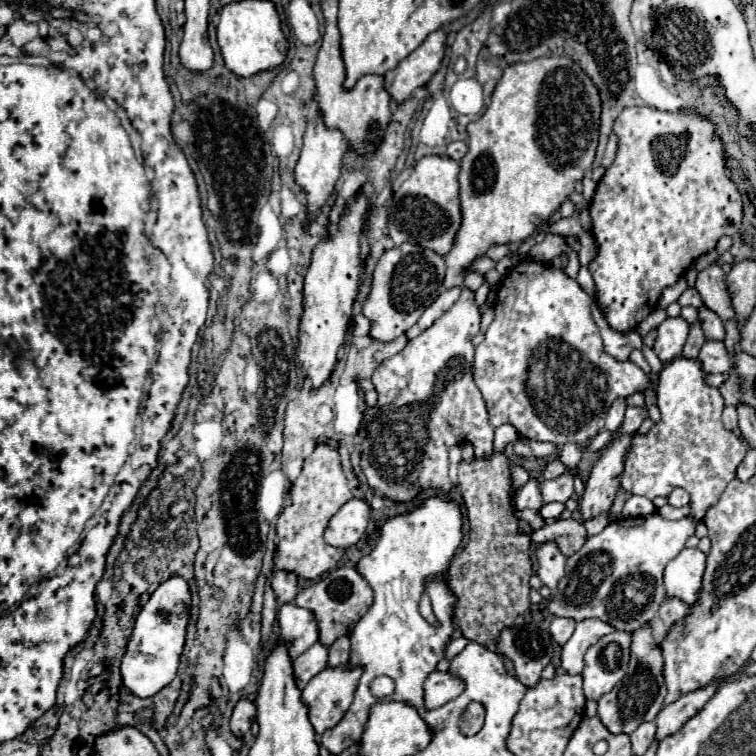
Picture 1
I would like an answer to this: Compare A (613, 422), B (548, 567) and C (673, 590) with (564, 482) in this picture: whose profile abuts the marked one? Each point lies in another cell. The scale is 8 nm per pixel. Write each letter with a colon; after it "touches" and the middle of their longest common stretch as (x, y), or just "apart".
A: apart
B: apart
C: apart

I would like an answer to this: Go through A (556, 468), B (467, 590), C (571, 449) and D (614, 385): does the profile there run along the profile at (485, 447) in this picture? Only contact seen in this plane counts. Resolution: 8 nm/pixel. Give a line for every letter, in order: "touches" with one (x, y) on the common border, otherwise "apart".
A: apart
B: touches (483, 455)
C: apart
D: touches (479, 390)

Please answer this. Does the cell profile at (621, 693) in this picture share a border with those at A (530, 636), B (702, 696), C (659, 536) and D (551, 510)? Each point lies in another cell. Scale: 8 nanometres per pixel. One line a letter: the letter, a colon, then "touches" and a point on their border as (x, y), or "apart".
A: apart
B: touches (659, 712)
C: touches (640, 626)
D: apart

